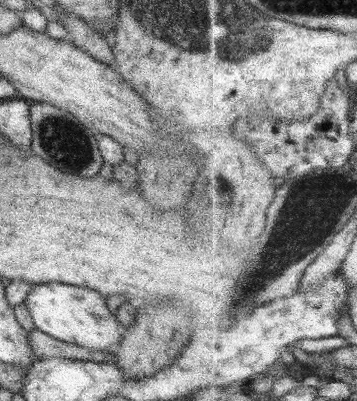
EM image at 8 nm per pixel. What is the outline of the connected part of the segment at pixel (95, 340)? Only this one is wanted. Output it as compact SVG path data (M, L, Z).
M56 282L35 283L24 303L31 311L36 328L57 340L81 348L114 352L123 338L124 328L117 321L116 314L107 307L107 298L89 287Z

